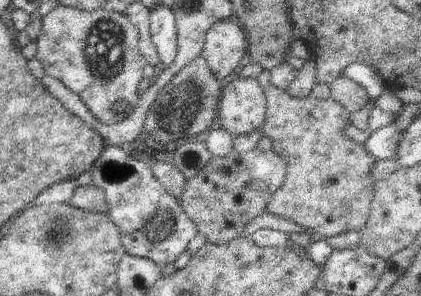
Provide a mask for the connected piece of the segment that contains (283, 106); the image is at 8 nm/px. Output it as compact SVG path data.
M272 83L265 89L265 99L267 111L262 130L271 138L272 150L283 156L287 162L284 182L265 206L265 212L294 221L309 233L323 238L335 238L337 234L350 230L360 232L370 216L376 184L372 181L370 172L378 159L368 152L364 144L357 143L344 133L352 124L351 113L331 96L327 99L316 98L312 94L302 98L293 97L287 89L279 89Z

